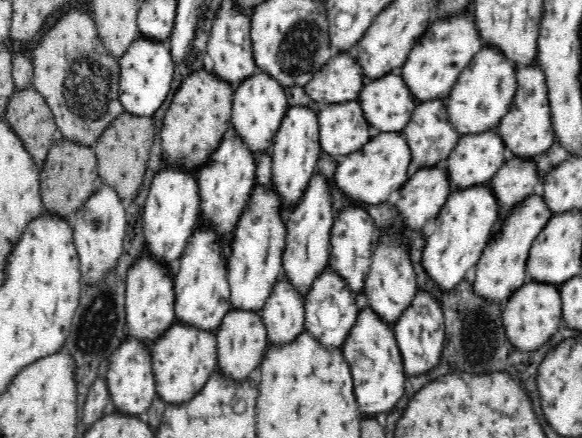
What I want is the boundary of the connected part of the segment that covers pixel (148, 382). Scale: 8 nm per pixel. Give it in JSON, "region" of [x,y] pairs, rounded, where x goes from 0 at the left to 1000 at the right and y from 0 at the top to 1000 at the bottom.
{"region":[[[218,772],[210,783],[210,792],[194,804],[186,831],[187,845],[180,877],[186,897],[189,897],[189,911],[192,911],[189,925],[196,925],[196,943],[216,947],[216,952],[247,947],[258,934],[265,902],[268,902],[258,799],[251,801],[251,795],[237,776]]]}

